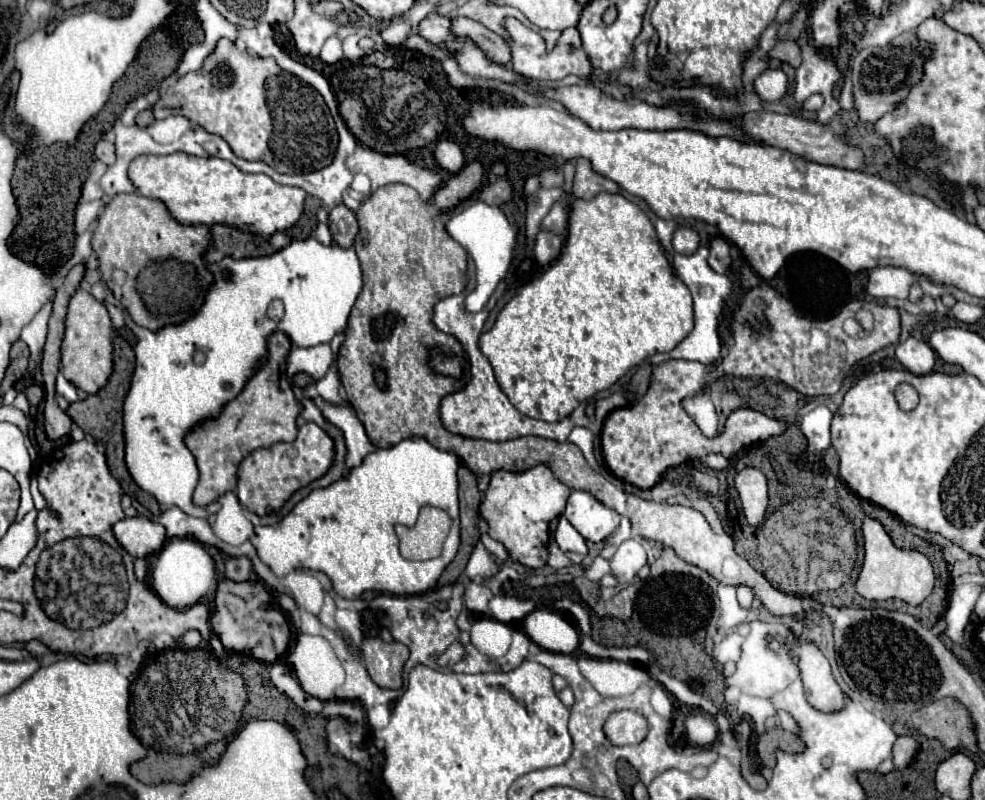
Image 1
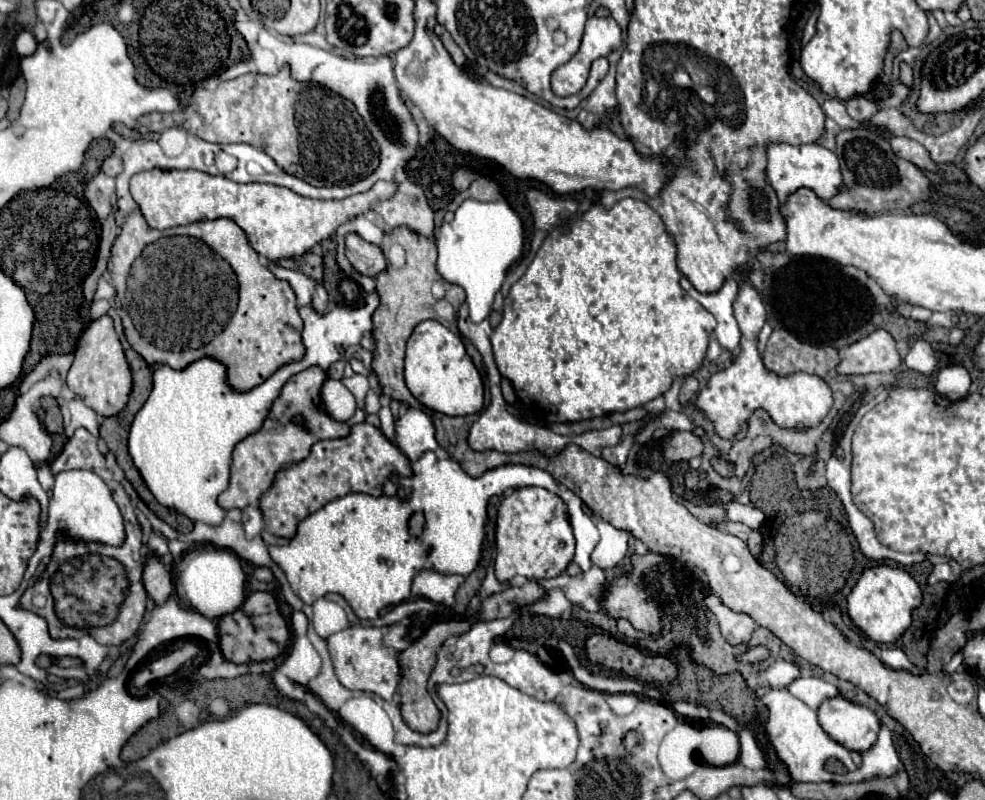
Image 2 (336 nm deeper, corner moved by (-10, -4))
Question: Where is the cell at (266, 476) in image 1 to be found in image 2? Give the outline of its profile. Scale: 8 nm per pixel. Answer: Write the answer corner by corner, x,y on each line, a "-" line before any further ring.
358,423
352,427
348,437
320,441
312,447
310,457
278,471
274,485
260,499
266,529
276,537
292,539
296,535
298,523
322,509
326,503
350,493
380,497
384,481
388,481
392,475
410,477
412,467
408,457
400,453
398,445
382,435
384,433
378,427
370,423

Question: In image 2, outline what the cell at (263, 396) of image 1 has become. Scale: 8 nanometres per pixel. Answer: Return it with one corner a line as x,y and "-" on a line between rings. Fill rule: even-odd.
310,367
298,375
294,375
282,389
280,397
274,401
274,407
270,415
266,417
262,429
254,435
248,435
242,439
232,455
232,467
230,467
230,487
218,497
218,505
222,509
244,509
248,505
256,505
258,499
272,487
272,481
276,473
292,463
302,461
308,457
312,445
316,441
324,439
336,439
346,437
350,433
348,423
340,423
332,419
326,409
322,407
320,399
320,387
326,381
326,371
320,367
-
294,415
304,415
306,427
298,427
292,423

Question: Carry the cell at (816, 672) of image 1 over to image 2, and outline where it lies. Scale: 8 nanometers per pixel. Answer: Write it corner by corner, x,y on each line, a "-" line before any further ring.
840,695
826,699
820,705
818,721
836,743
858,753
864,753
874,745
876,733
880,729
880,721
874,711

